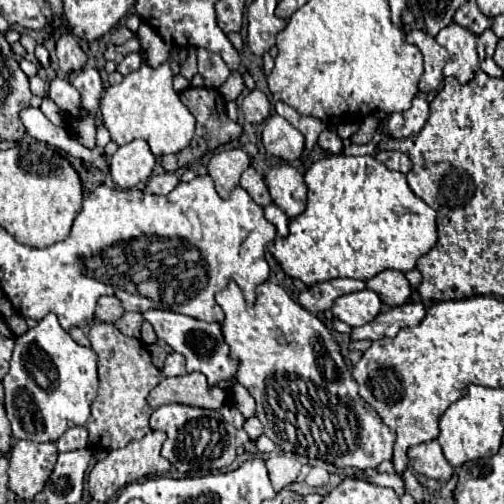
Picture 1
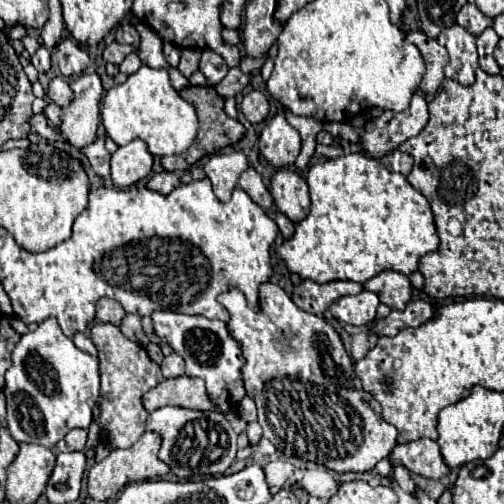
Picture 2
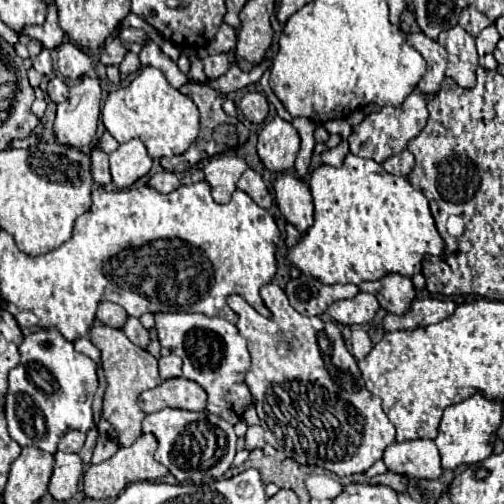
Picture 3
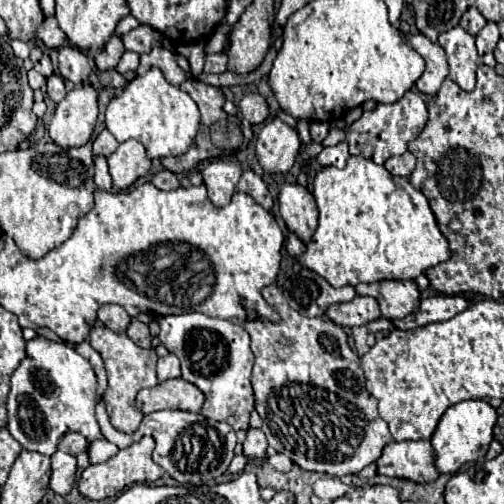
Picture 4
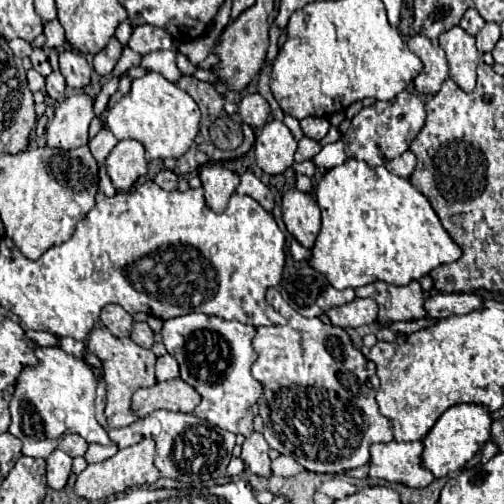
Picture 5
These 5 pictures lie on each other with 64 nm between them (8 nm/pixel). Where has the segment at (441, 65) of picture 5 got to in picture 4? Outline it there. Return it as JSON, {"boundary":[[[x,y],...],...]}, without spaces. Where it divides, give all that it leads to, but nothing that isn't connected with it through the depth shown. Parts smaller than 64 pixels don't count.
{"boundary":[[[414,34],[408,38],[408,46],[412,46],[424,60],[426,60],[426,70],[424,74],[418,78],[416,88],[422,94],[430,94],[434,96],[444,78],[448,76],[448,64],[446,64],[446,52],[440,44],[430,42],[424,34]]]}

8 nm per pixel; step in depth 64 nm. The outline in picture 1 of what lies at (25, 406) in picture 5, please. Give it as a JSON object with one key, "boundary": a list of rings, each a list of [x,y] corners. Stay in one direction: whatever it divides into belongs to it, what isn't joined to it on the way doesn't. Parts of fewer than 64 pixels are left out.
{"boundary":[[[56,314],[44,316],[32,330],[16,338],[10,372],[4,376],[6,412],[16,440],[56,442],[68,428],[84,426],[90,404],[96,398],[96,354],[92,348],[76,344],[60,326]]]}

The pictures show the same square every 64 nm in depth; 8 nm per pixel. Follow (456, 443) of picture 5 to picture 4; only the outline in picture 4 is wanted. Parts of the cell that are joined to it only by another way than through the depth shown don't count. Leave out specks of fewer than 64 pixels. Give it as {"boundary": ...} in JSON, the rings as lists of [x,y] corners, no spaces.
{"boundary":[[[464,400],[450,406],[438,422],[436,432],[432,434],[432,446],[436,450],[436,468],[440,474],[454,474],[462,464],[484,458],[490,442],[494,440],[492,430],[496,426],[498,412],[484,400]]]}

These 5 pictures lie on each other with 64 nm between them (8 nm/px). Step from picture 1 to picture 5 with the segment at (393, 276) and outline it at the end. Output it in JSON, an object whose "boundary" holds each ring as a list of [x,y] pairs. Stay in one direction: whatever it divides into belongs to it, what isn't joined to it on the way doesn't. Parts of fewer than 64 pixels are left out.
{"boundary":[[[416,280],[406,286],[372,282],[356,288],[358,298],[374,298],[378,302],[378,322],[400,322],[424,318],[424,294]]]}

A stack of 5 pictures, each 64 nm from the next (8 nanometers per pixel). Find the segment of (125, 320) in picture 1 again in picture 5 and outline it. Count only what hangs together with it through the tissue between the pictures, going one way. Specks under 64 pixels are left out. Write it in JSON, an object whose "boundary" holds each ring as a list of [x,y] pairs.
{"boundary":[[[134,322],[130,338],[142,348],[152,348],[152,344],[154,344],[154,332],[150,330],[150,326],[146,322]]]}

